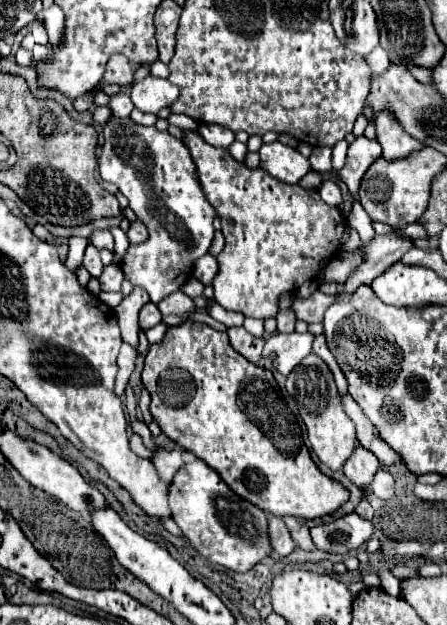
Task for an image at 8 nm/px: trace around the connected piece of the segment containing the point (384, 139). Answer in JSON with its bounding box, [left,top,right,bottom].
[374,109,422,161]

